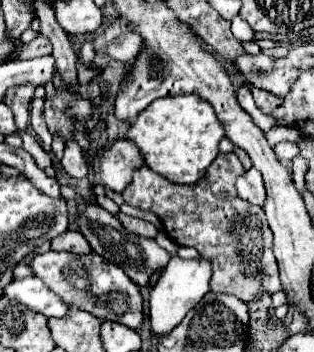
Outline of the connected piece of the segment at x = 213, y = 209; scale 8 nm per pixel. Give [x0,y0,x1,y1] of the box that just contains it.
[123,153,281,303]

